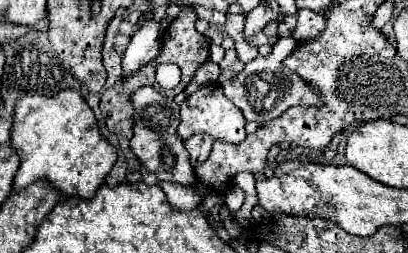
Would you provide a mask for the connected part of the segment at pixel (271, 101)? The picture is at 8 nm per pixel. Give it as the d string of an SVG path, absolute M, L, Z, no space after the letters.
M280 37L274 43L274 49L268 57L258 55L254 61L246 63L246 67L240 75L236 75L234 79L230 79L222 85L224 95L232 99L232 103L242 111L242 115L248 121L258 121L260 125L264 125L266 121L276 119L290 107L296 107L296 105L320 107L322 105L322 97L320 97L318 89L312 83L304 81L298 73L294 73L282 65L282 59L286 55L290 55L294 49L296 49L294 37Z

